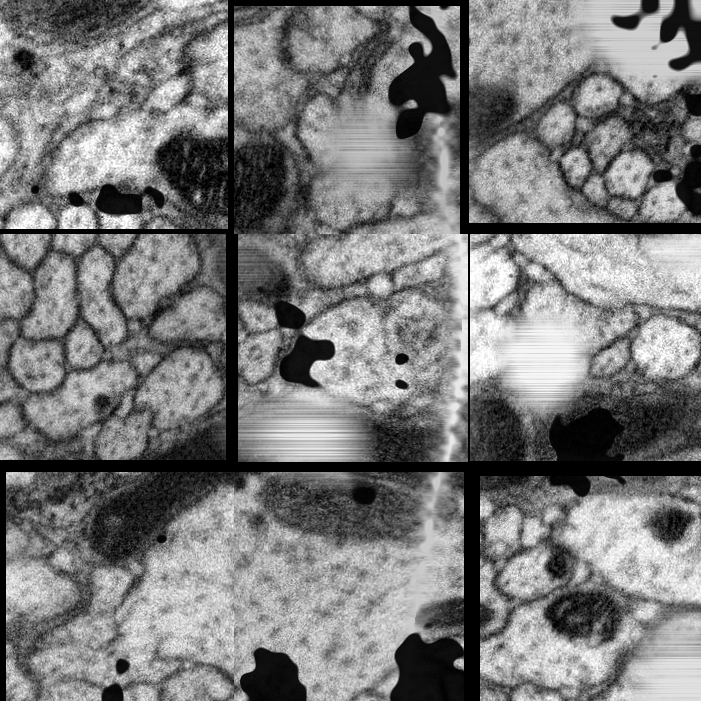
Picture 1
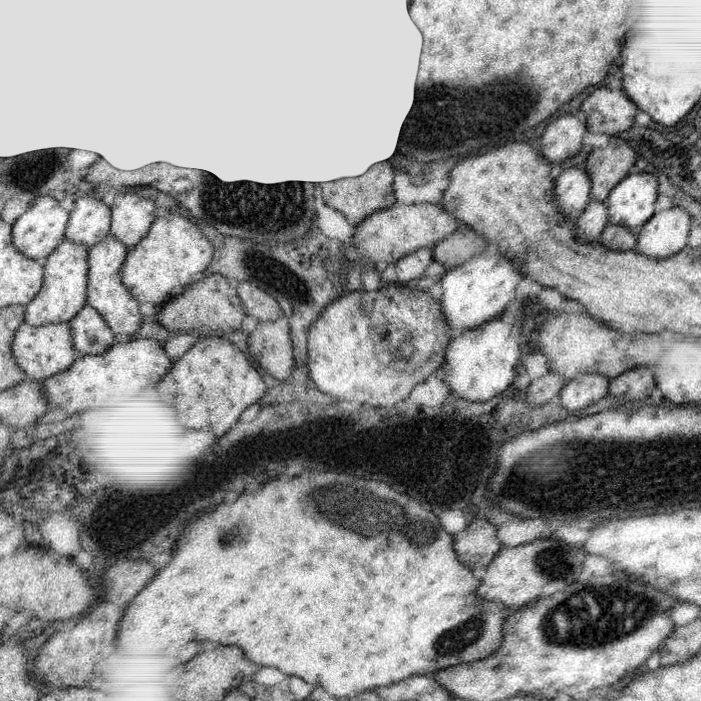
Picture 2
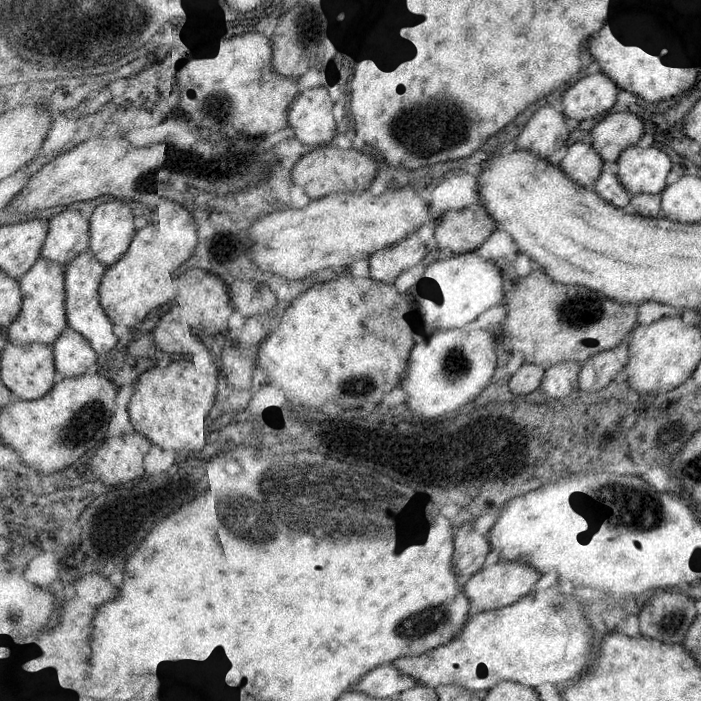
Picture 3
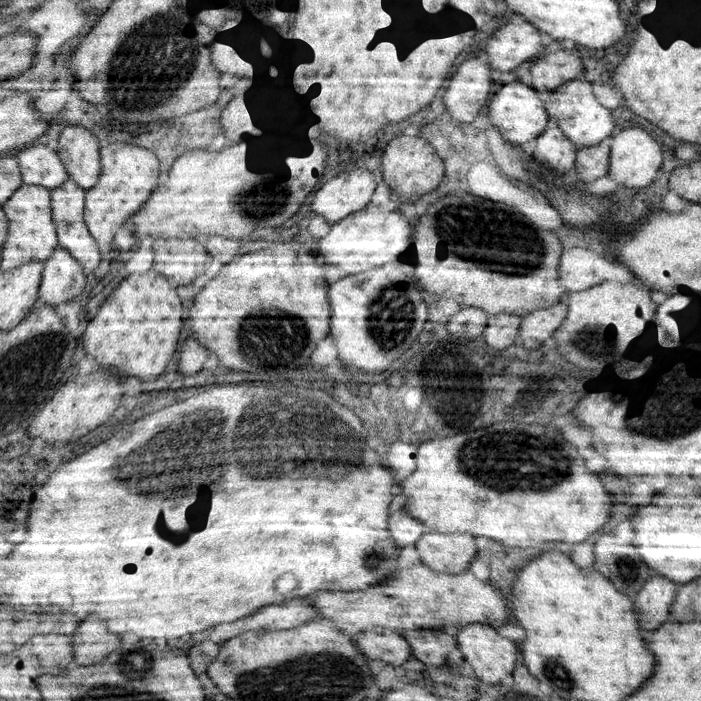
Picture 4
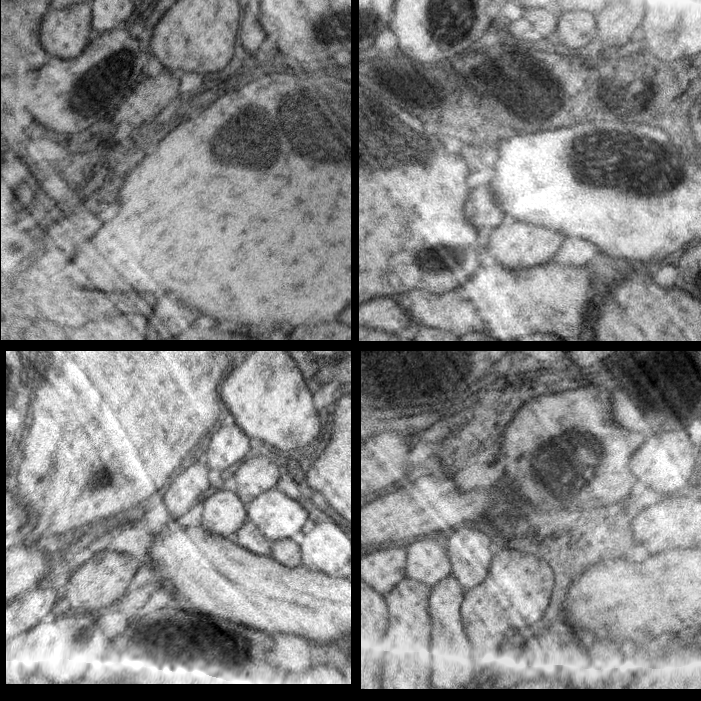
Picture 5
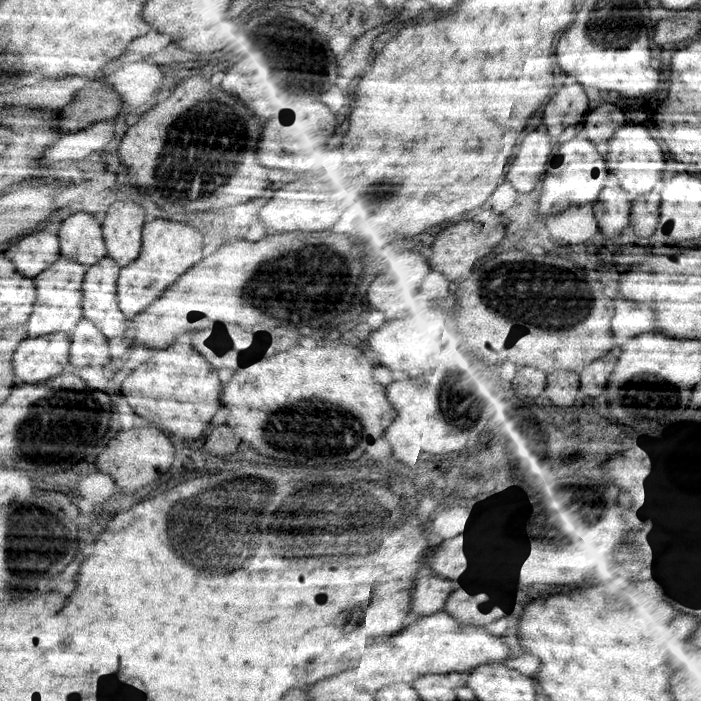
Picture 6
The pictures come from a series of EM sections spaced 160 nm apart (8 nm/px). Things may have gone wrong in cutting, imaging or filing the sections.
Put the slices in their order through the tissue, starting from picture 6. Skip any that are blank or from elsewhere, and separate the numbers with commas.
6, 4, 5, 3, 1, 2

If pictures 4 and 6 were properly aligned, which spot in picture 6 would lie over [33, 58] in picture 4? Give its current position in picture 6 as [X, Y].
[88, 126]

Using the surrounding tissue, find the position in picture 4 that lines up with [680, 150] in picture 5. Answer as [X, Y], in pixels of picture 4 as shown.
[593, 445]

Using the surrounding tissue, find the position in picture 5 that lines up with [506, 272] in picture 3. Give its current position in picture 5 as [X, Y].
[133, 622]

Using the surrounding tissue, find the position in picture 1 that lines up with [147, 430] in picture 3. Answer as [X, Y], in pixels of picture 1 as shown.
[144, 412]

